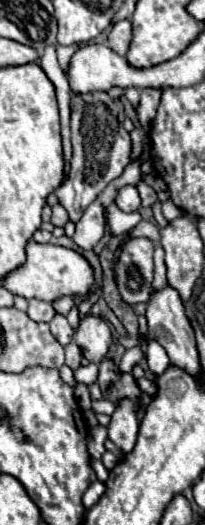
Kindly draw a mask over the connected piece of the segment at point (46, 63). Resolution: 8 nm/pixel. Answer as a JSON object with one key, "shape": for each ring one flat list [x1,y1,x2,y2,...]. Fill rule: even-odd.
{"shape":[[55,46,45,48,39,64,45,70,47,78,55,86,55,94,57,94,57,102,59,102,59,114,61,114,61,136,63,136,63,154,65,154,65,160,67,160,67,168,65,168,65,174,67,174,69,172,69,158,71,158,71,140,69,140,69,98,71,98,71,90,69,90,69,84,67,84,67,76,61,70,61,66,55,58]]}

